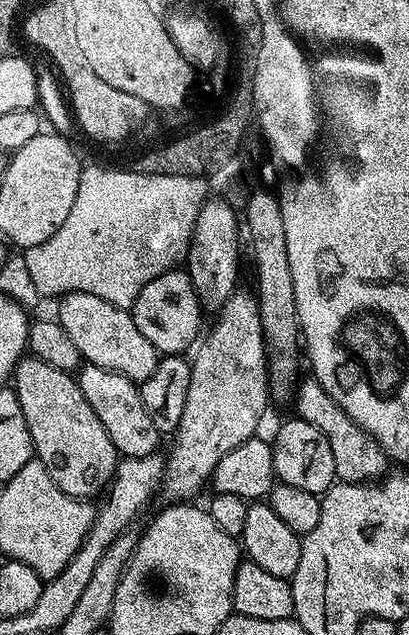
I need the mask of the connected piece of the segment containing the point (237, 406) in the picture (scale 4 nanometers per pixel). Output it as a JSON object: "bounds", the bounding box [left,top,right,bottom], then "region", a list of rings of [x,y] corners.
{"bounds":[159,288,270,504],"region":[[[238,288],[222,309],[215,311],[212,327],[209,330],[207,327],[202,341],[195,347],[186,409],[171,439],[172,451],[166,454],[164,480],[159,488],[165,503],[180,504],[195,499],[192,497],[211,483],[218,460],[259,431],[256,429],[260,417],[270,403],[260,299],[248,290]]]}

